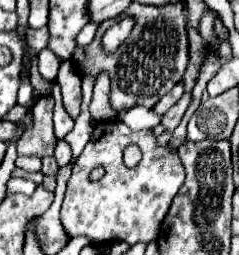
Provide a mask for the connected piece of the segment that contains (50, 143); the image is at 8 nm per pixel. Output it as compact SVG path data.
M52 96L40 98L34 104L32 114L34 114L36 124L32 128L24 130L24 136L16 142L18 156L38 156L38 158L54 156L54 148L56 148L58 138L54 134L52 108L54 108Z

